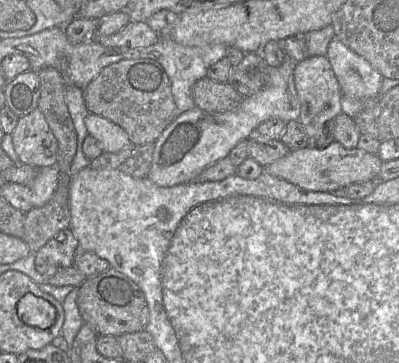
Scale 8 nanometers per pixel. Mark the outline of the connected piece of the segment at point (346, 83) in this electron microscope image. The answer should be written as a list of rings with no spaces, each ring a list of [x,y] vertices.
[[[337,36],[330,41],[327,54],[342,95],[358,100],[375,96],[383,76],[365,58],[358,55]]]

